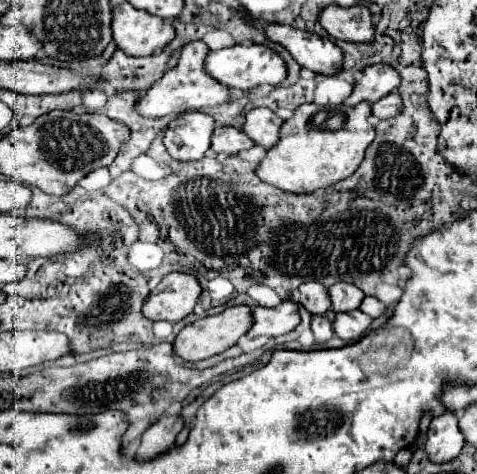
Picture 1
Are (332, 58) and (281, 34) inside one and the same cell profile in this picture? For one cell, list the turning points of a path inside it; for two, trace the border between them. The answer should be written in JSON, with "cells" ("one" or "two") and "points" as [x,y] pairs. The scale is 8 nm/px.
{"cells":"one","points":[[314,58]]}

